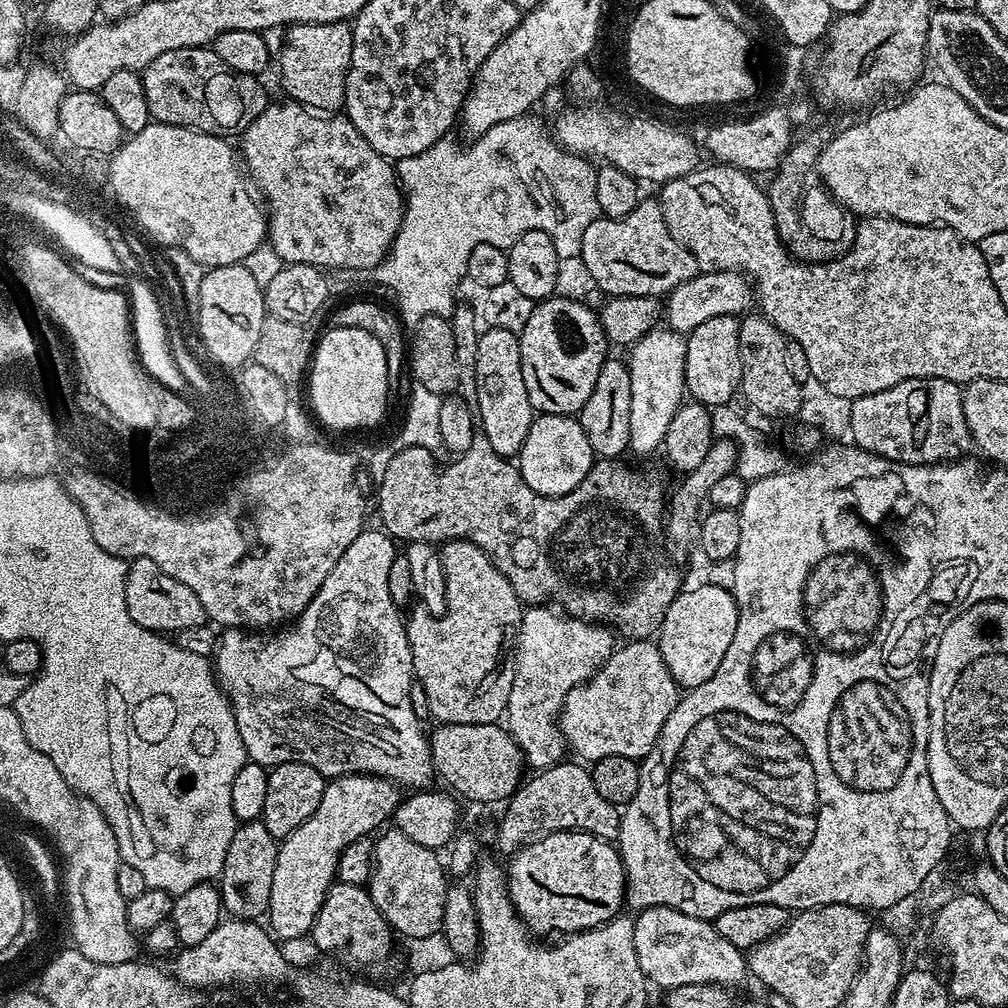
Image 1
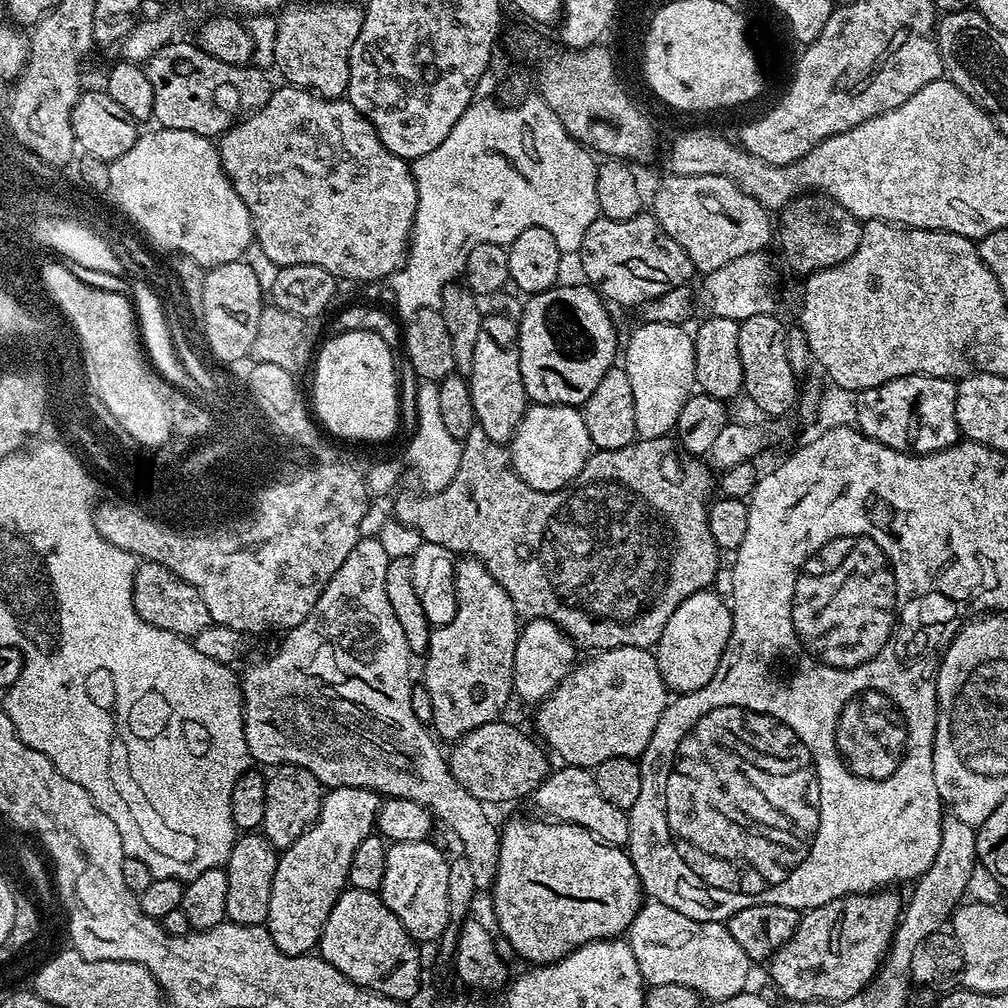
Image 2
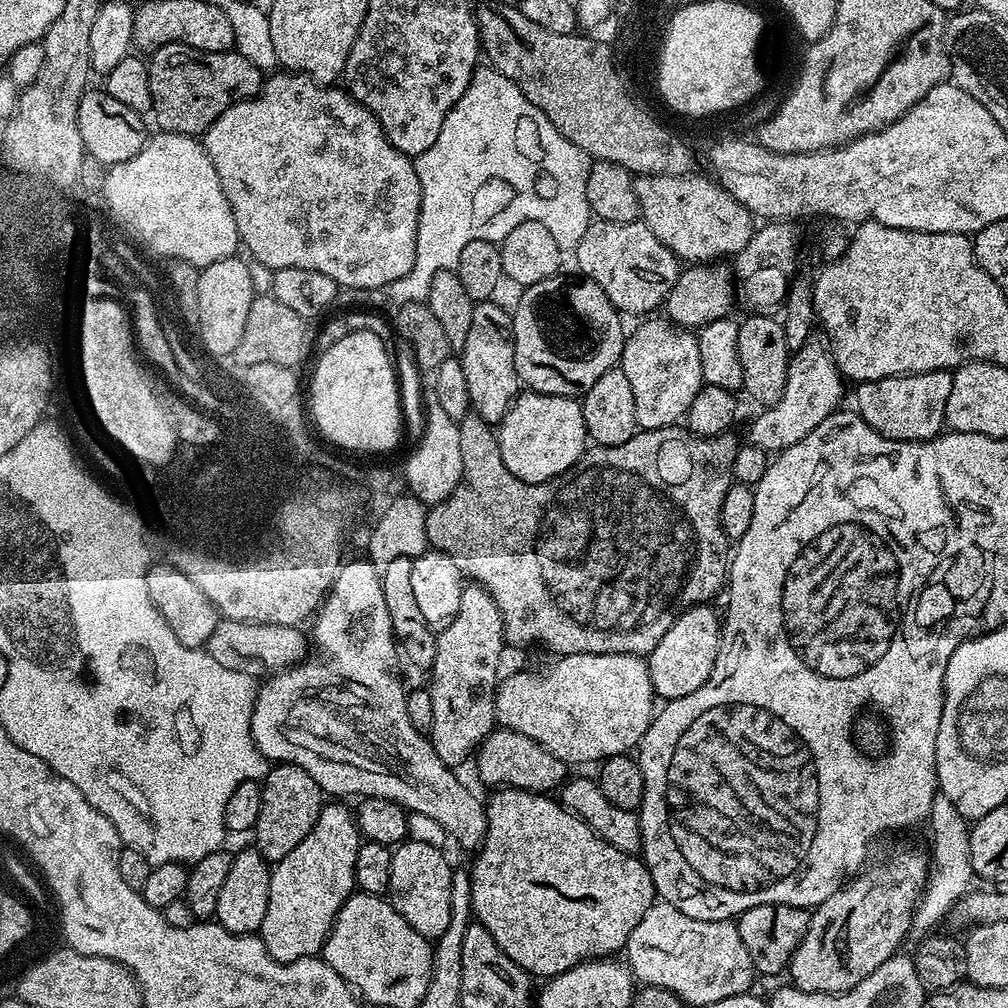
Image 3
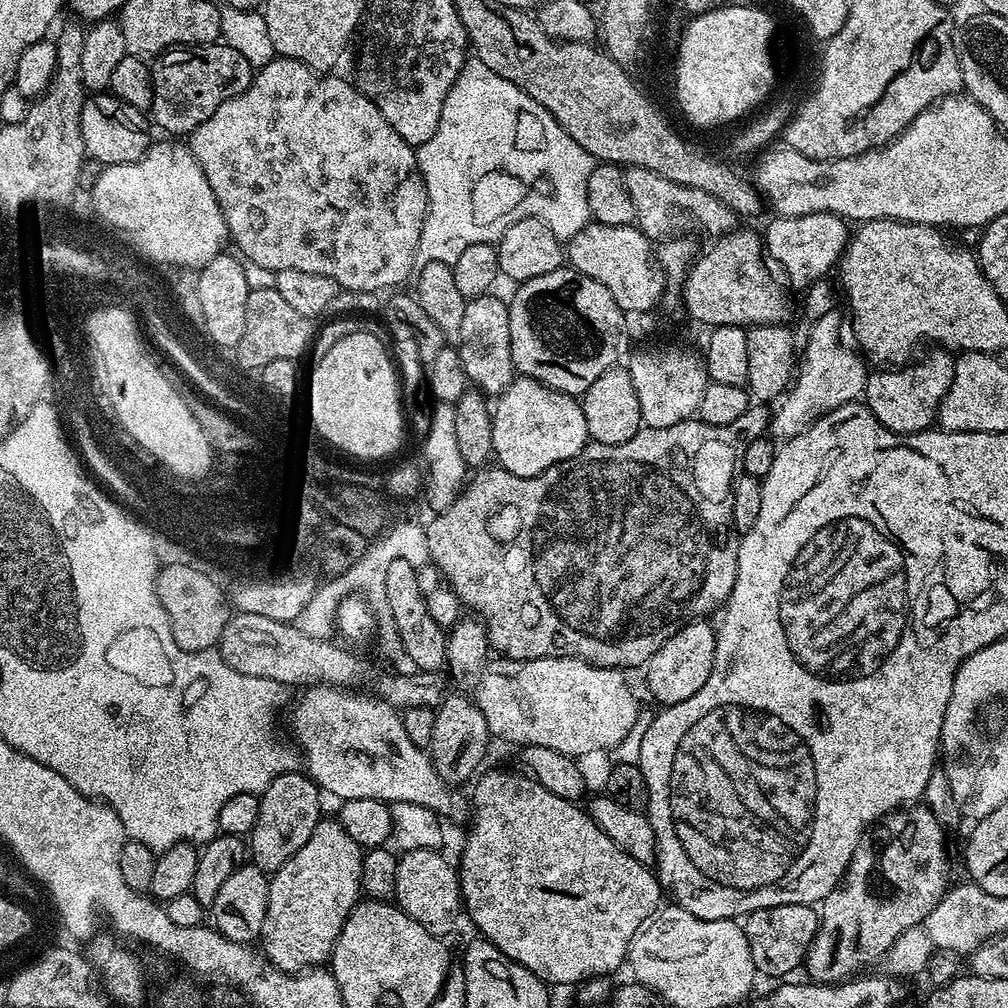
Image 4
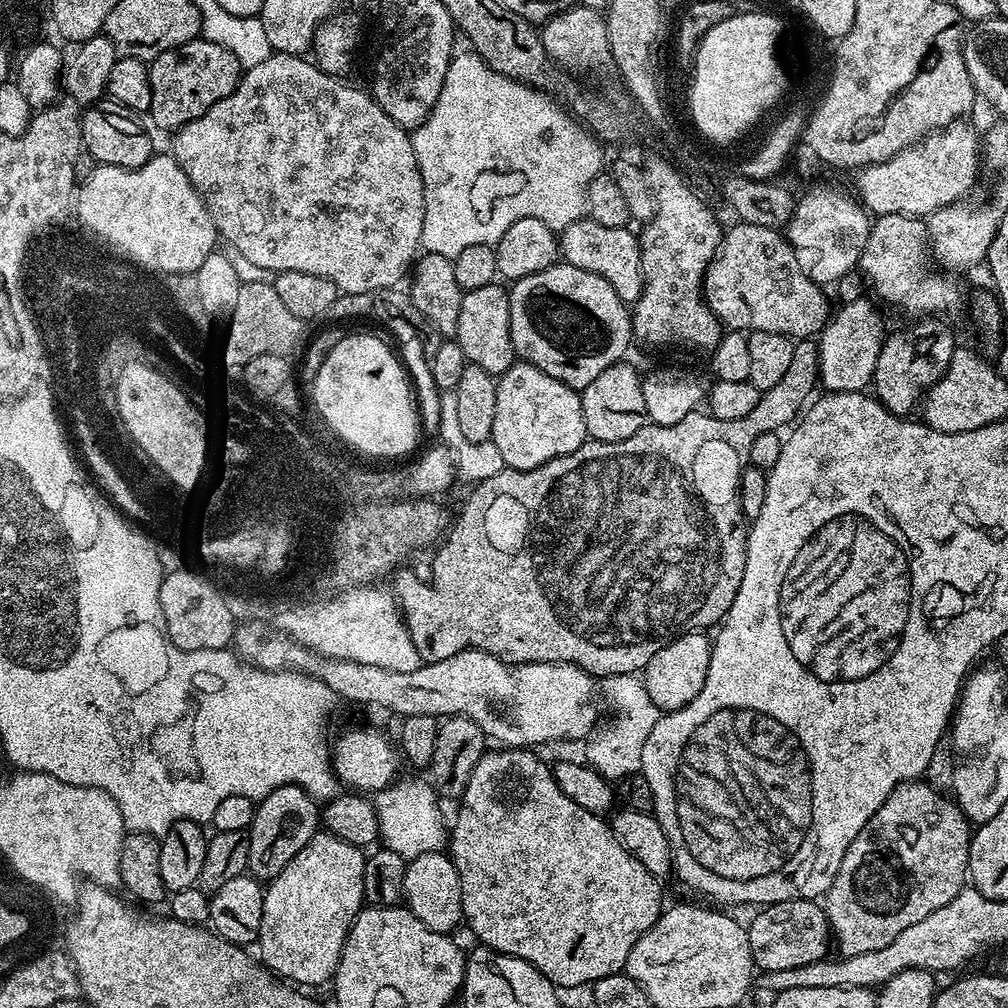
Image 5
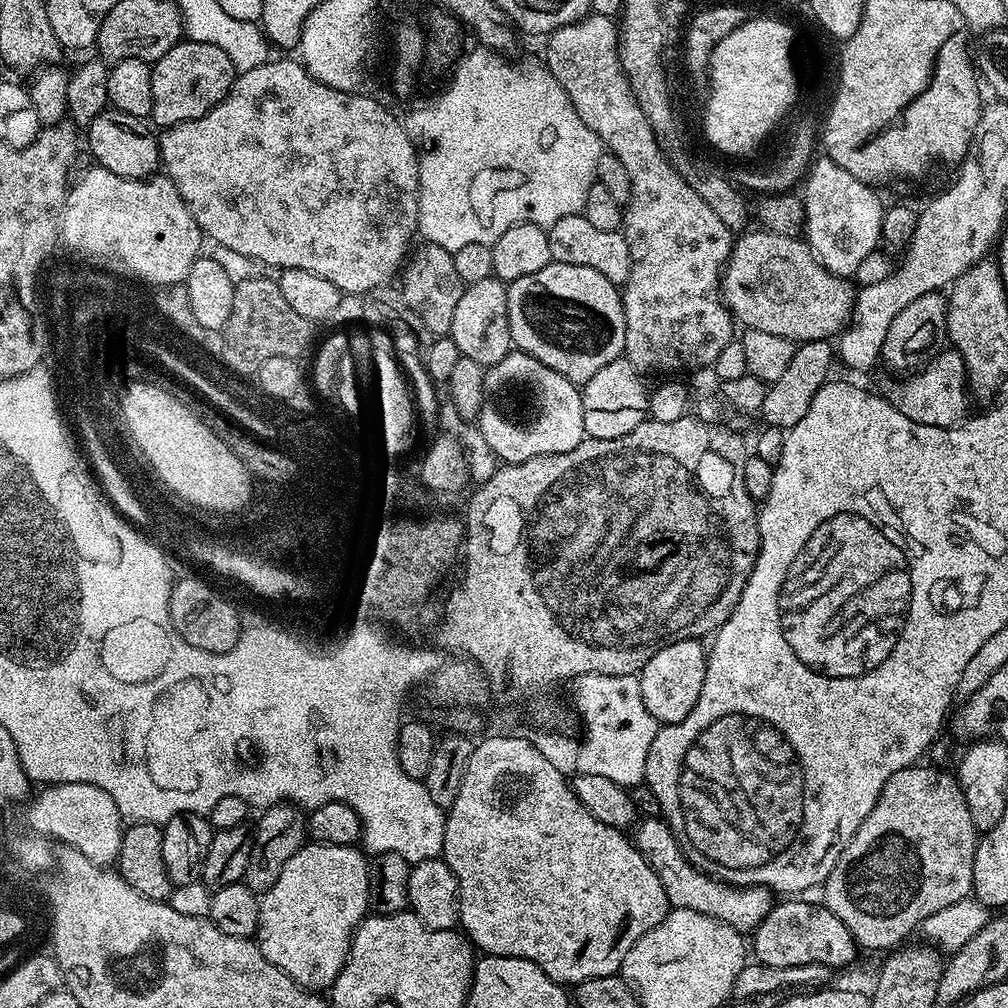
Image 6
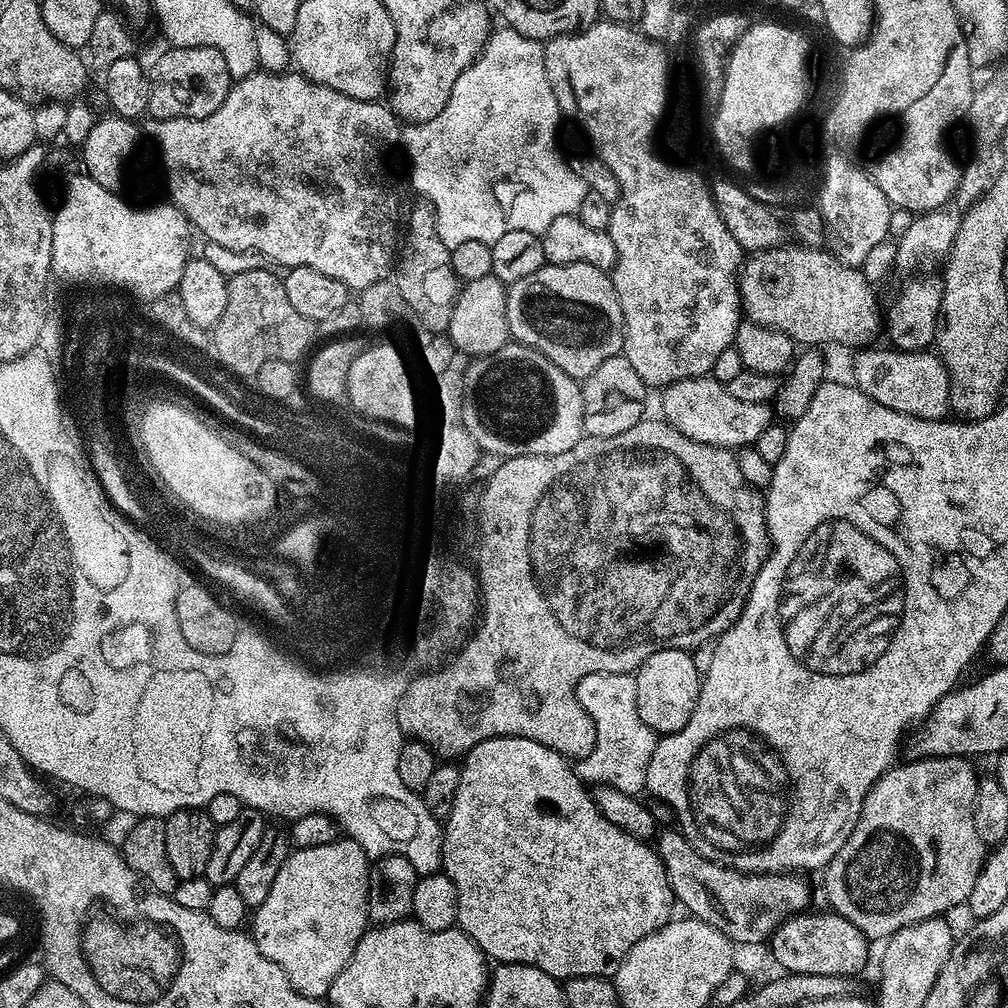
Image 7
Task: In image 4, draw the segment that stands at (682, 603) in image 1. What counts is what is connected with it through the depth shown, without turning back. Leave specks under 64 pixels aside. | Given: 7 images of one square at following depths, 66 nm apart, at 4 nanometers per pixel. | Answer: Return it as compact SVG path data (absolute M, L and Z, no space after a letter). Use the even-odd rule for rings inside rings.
M707 619L693 620L680 628L648 660L648 692L657 700L657 705L686 702L686 698L694 698L694 694L706 686L706 678L710 678L710 670L716 661L717 633L717 629L708 623Z

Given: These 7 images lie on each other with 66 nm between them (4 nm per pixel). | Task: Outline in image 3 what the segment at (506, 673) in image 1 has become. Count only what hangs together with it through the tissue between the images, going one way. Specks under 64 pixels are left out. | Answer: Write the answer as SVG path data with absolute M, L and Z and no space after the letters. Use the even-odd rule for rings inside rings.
M465 587L458 616L436 636L436 653L430 669L434 702L430 739L438 758L453 770L467 760L469 763L480 743L497 727L496 690L502 676L500 655L504 648L504 619L494 598L485 588Z

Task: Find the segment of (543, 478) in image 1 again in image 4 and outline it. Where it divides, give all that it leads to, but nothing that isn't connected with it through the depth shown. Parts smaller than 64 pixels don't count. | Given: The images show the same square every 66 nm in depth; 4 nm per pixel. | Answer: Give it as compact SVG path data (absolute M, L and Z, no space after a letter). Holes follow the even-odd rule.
M517 375L512 385L495 397L492 415L493 448L495 463L505 468L510 474L518 474L522 478L530 478L550 470L563 460L574 458L589 443L590 437L586 430L586 414L584 405L577 397L568 396L565 392L554 390L542 382L529 376Z

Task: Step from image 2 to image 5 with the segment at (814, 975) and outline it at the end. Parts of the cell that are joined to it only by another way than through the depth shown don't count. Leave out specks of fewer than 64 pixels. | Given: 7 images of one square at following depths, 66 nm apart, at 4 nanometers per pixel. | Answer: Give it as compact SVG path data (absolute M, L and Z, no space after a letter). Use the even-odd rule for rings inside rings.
M923 779L905 780L878 806L854 842L850 842L842 866L838 866L838 874L826 893L828 926L845 957L888 946L902 930L952 902L966 887L968 843L972 841L970 822L955 799L944 795L941 789L933 788Z

